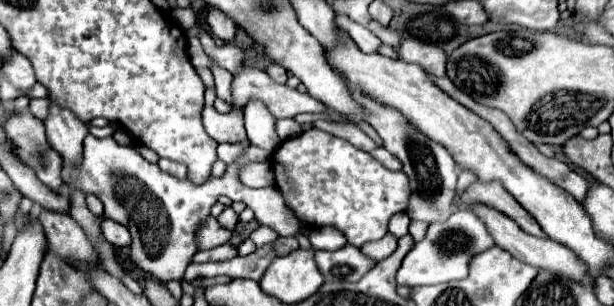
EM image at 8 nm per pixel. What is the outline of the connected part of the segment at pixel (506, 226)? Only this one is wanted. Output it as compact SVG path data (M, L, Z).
M477 204L477 206L473 206L473 212L485 222L485 226L487 226L489 234L493 236L495 244L497 244L499 248L507 250L509 254L513 254L517 260L521 260L521 262L525 262L525 264L531 264L531 266L537 266L537 268L541 268L541 270L551 270L551 272L555 272L555 274L567 276L567 278L577 280L577 282L581 282L581 284L593 284L593 278L589 276L587 266L585 266L567 246L563 246L563 244L559 244L559 242L553 242L553 240L549 240L549 238L537 238L537 236L525 234L511 218L507 218L505 214L497 212L497 210L489 208L489 206Z

